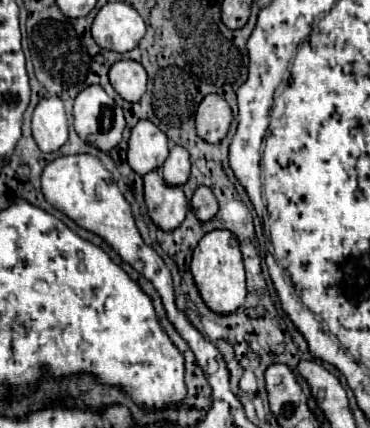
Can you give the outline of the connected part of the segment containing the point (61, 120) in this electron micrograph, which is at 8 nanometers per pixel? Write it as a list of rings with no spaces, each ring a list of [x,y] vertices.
[[[45,97],[33,111],[33,137],[41,151],[57,151],[67,141],[67,113],[59,97]]]

